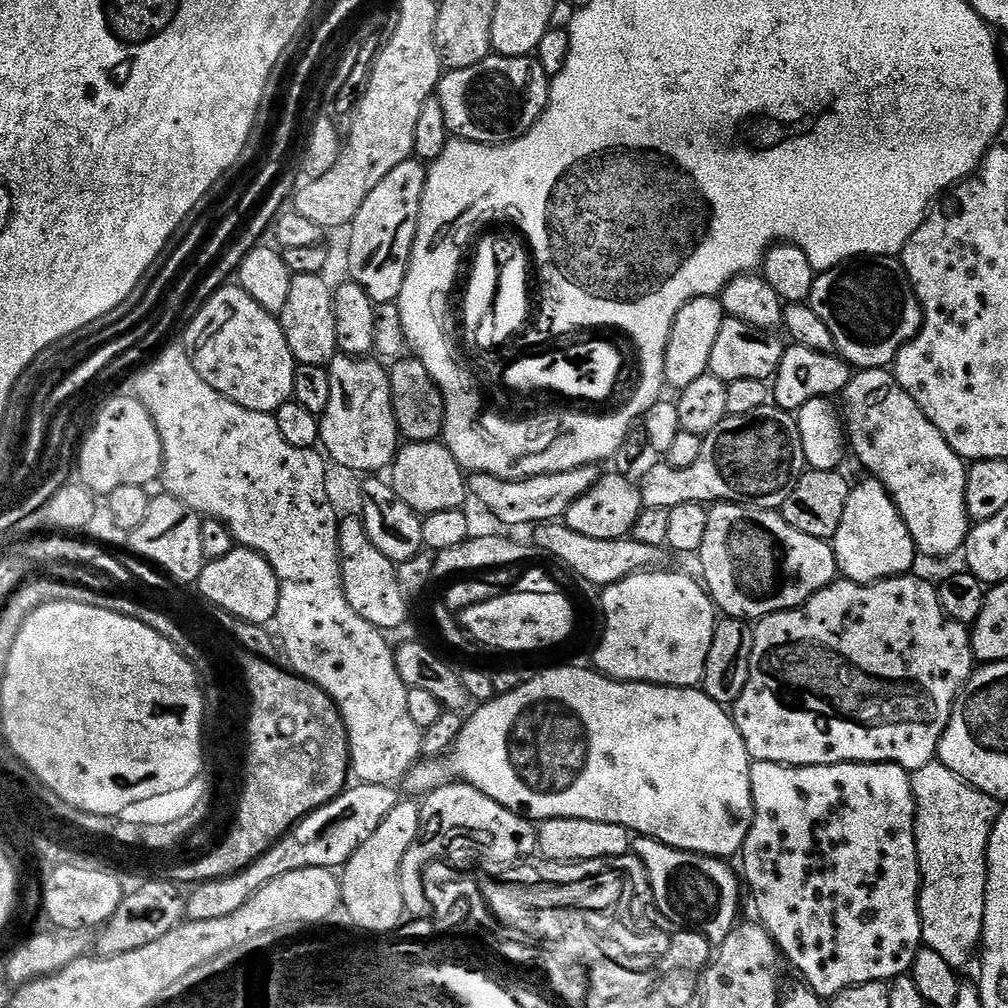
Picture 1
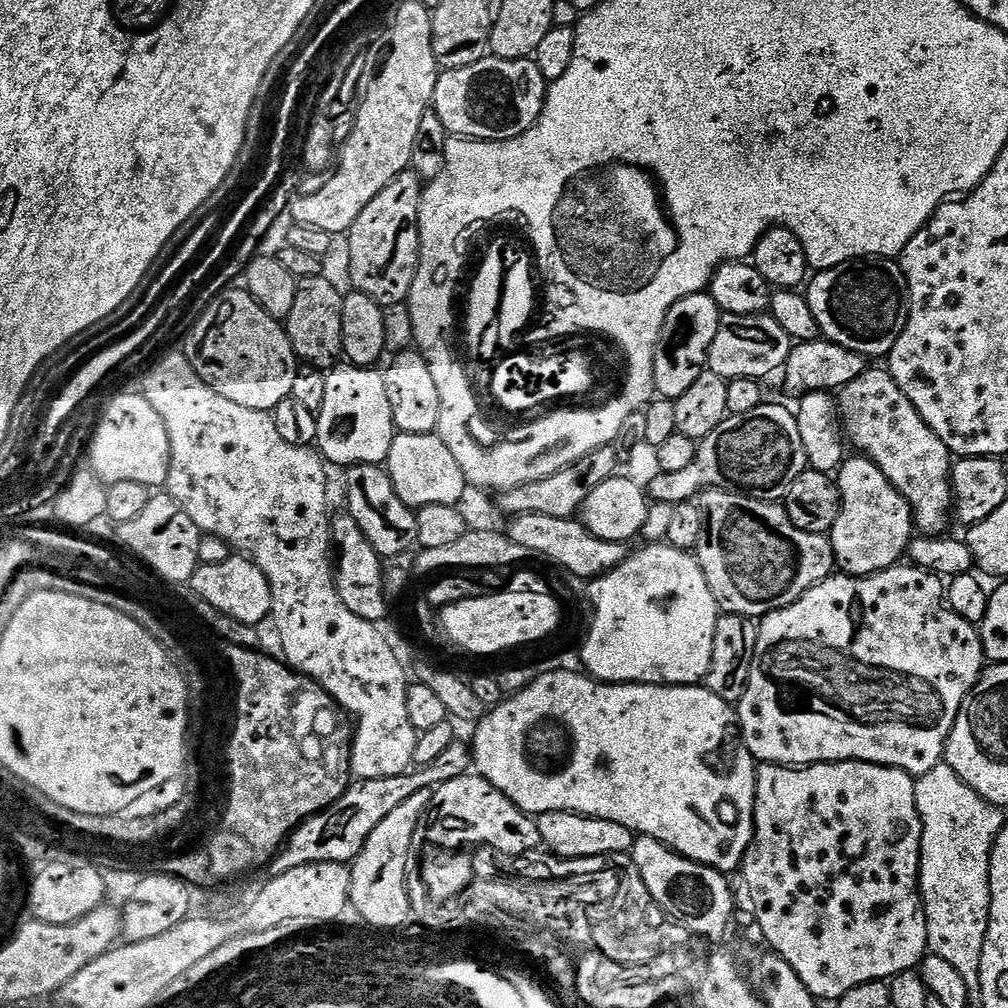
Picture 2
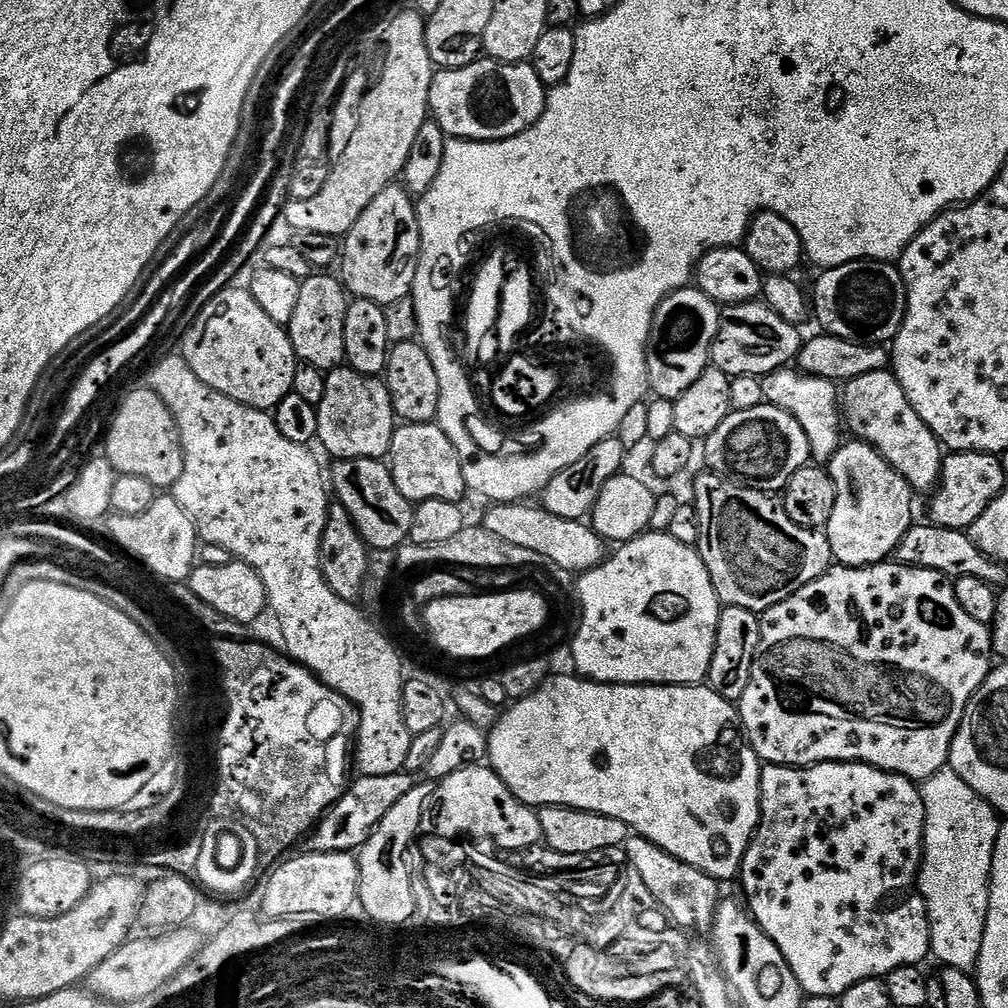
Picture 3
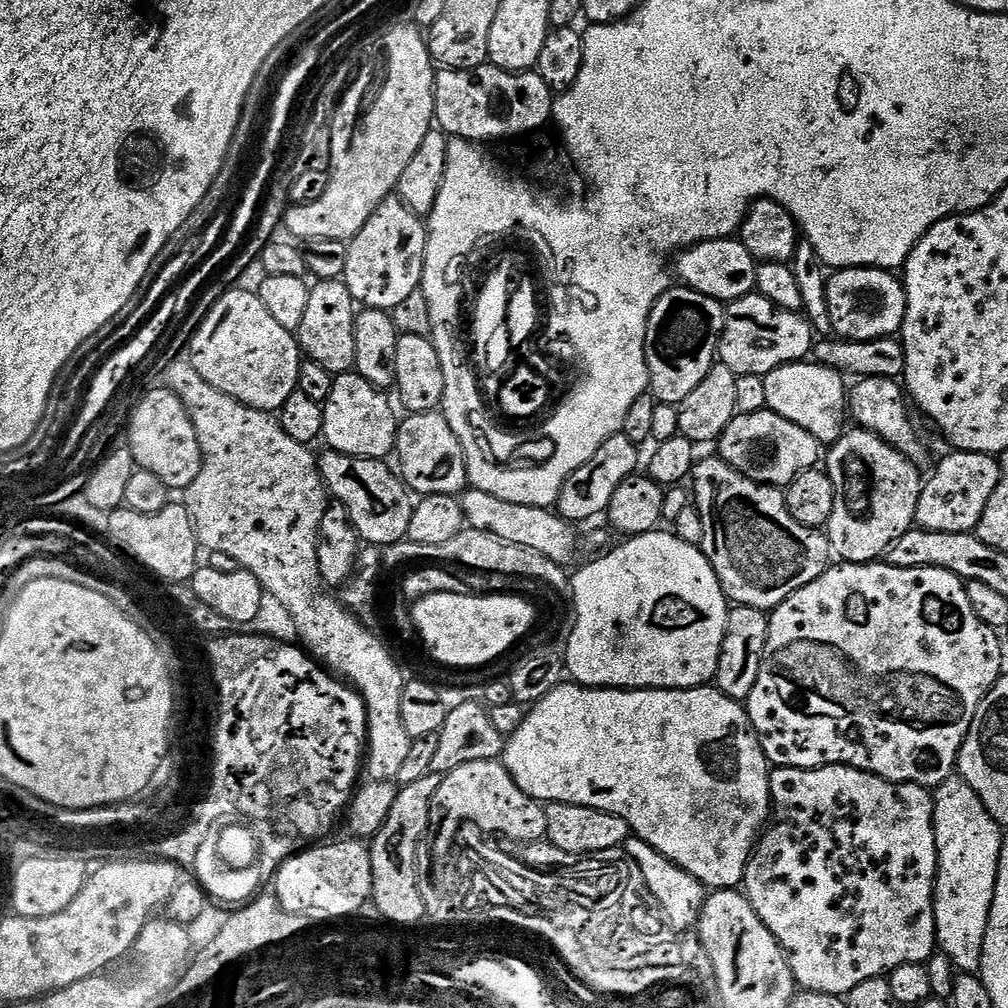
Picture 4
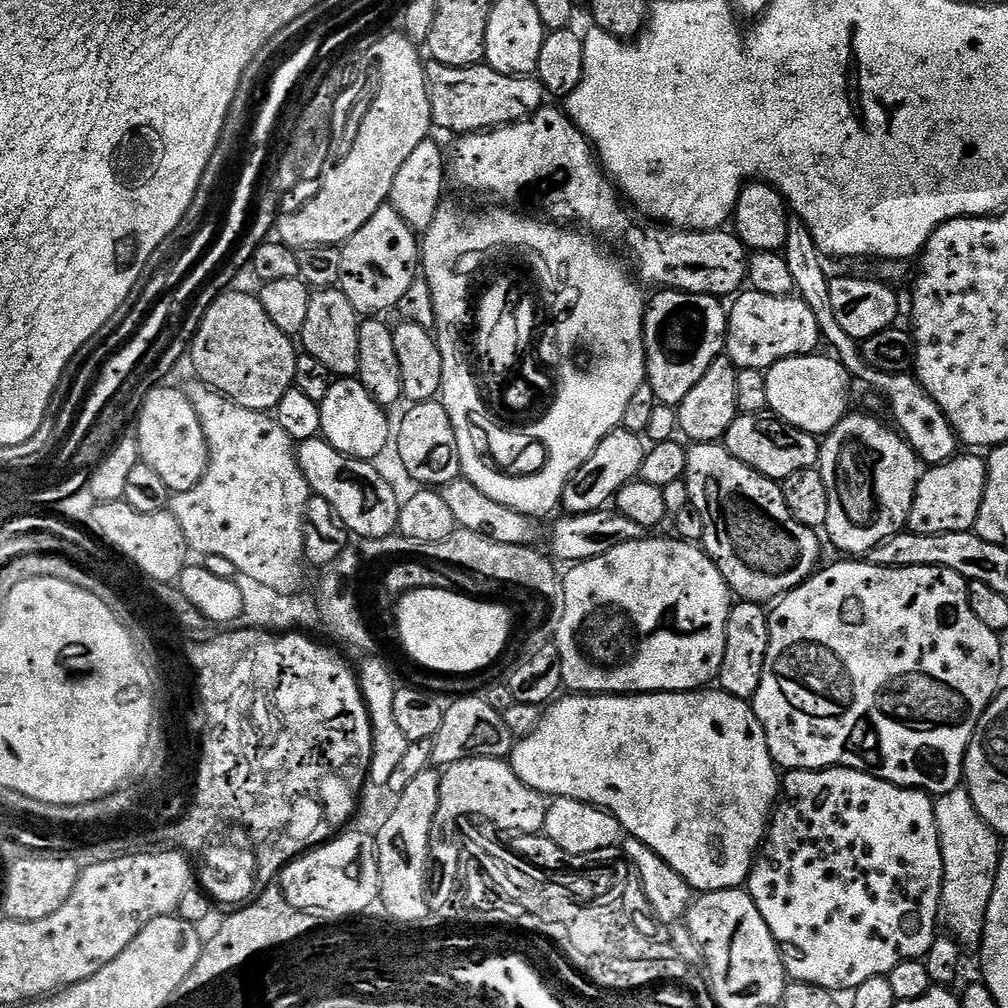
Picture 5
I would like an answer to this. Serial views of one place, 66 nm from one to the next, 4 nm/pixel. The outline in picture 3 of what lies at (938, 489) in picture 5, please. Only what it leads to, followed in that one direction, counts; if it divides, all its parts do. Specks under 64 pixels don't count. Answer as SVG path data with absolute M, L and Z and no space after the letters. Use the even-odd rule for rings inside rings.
M952 452L944 457L944 469L932 500L931 523L939 528L968 529L978 522L994 498L1006 487L1001 457L986 452ZM936 496L936 497L935 497Z

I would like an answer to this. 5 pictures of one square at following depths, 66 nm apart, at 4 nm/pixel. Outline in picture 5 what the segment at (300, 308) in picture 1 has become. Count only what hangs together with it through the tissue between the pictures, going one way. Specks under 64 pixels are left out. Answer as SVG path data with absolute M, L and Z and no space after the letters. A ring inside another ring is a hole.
M339 287L321 288L312 292L310 311L306 313L306 326L302 326L298 340L303 351L318 358L332 371L333 377L352 378L358 373L358 330L361 317L350 306L350 298Z

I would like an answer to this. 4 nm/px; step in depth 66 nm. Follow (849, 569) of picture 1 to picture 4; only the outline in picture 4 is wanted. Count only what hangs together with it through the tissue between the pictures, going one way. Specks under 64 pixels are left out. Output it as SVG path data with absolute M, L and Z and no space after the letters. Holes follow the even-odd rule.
M859 426L845 431L826 452L826 471L834 486L834 510L826 525L828 547L840 555L841 561L850 564L871 564L879 561L884 552L902 534L909 532L916 523L918 498L922 487L922 475L915 463L907 460L894 446L890 446L878 434Z

